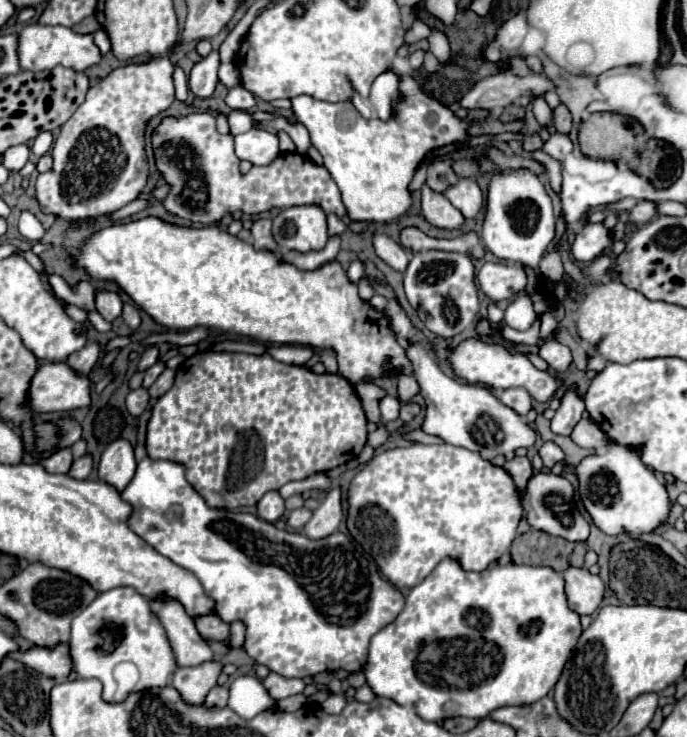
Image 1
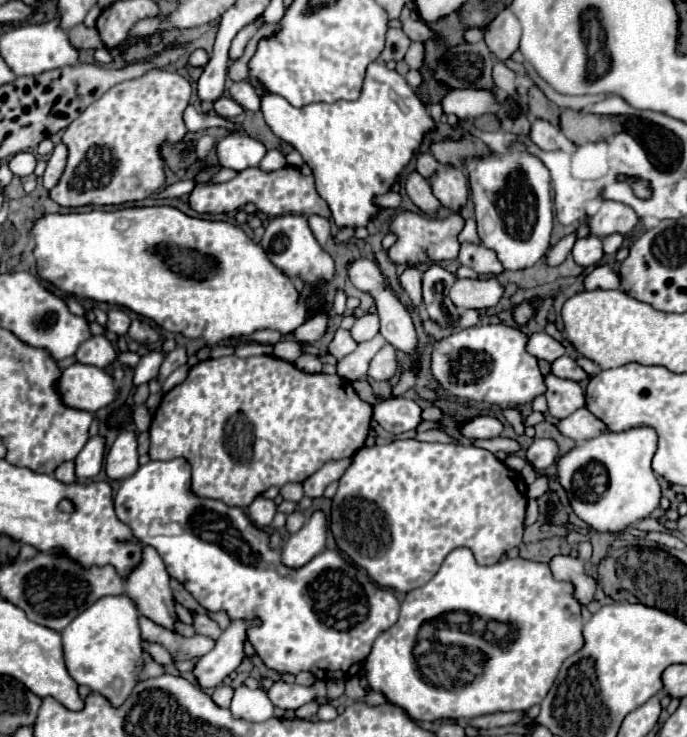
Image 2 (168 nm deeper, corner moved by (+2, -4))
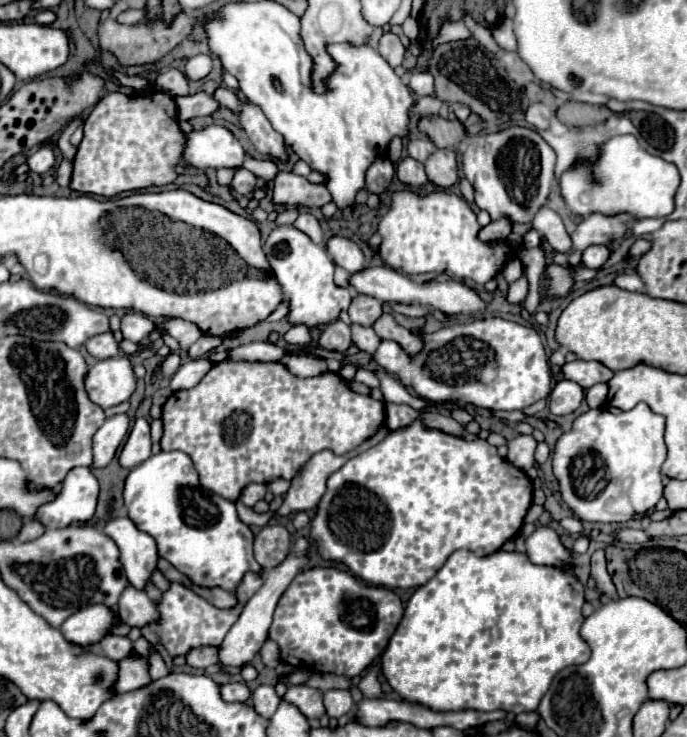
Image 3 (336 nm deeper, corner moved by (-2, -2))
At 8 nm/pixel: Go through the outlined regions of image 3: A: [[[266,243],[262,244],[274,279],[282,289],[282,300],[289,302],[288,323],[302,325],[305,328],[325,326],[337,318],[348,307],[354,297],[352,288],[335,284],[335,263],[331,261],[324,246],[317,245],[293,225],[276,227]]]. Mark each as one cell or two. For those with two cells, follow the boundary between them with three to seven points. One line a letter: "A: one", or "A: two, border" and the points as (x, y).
A: one

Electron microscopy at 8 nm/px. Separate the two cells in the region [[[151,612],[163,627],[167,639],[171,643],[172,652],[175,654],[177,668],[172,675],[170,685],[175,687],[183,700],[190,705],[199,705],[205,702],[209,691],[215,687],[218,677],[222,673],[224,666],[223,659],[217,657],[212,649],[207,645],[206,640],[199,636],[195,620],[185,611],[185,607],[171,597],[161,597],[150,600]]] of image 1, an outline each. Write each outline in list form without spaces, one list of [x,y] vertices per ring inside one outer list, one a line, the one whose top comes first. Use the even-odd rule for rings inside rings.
[[[161,597],[150,600],[150,608],[167,634],[177,666],[196,667],[216,659],[217,655],[206,640],[199,636],[194,618],[187,614],[177,599]]]
[[[216,657],[196,667],[178,666],[172,675],[170,685],[179,691],[186,703],[199,705],[205,702],[207,694],[215,687],[224,662],[220,657]]]

